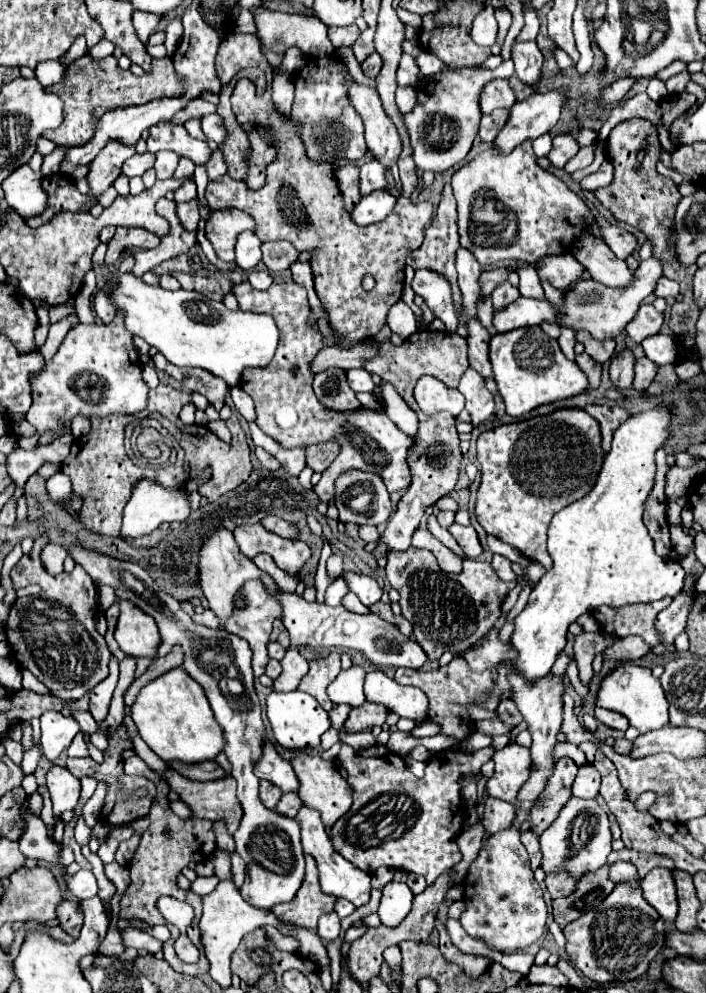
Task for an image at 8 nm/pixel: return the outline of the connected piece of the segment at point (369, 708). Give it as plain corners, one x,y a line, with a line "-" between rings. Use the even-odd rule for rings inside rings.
364,702
362,706
350,710
348,720
344,722
344,730
346,732
368,732
374,726
382,726
386,720
386,714
388,714
386,706

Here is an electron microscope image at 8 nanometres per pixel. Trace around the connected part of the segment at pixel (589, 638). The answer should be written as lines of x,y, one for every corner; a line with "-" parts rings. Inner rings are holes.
584,632
584,634
576,636
574,660
578,664
580,680
584,686
590,686
590,680
594,676
594,670
592,670
594,656
598,652
604,652
612,642
614,642
614,638
608,638
608,634
604,634
604,632
592,632
592,634

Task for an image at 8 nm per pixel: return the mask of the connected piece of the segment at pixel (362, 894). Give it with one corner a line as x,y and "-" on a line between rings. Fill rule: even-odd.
306,806
300,808
296,820
302,826
302,846
304,852
310,854
316,864
318,864
318,872
320,872
320,888
324,894
332,894
338,898
346,898
356,906
364,906
370,900
370,874
364,874
360,868
352,866
352,862
348,862
346,858
342,858
334,846
330,836
324,830
324,824
320,822
320,814
316,814
316,810
308,810

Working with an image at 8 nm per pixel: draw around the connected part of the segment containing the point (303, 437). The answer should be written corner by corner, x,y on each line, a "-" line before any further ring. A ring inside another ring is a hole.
244,280
240,284
234,284
232,292
240,304
240,310
270,314
280,330
280,342
272,362
264,368
246,368
240,378
240,388
250,394
256,404
256,424
260,426
260,430
274,438
286,450
332,440
340,446
340,454
330,464
330,468
322,472
320,482
314,486
318,498
322,502
332,500
334,478
350,468
380,474
390,494
406,490
410,486
406,452
412,444
412,436
400,432
398,426
380,410
356,408
350,412
334,412
322,406
314,394
310,362
324,346
324,340
318,322
308,322
312,312
308,306
306,290
296,282
282,282
272,284
268,290
260,292

